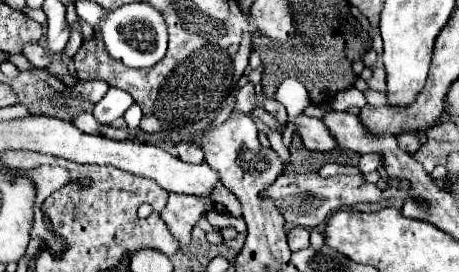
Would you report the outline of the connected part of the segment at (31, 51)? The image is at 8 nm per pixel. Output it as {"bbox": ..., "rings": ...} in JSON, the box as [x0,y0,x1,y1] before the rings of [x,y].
{"bbox":[23,43,49,67],"rings":[[[29,43],[29,45],[25,45],[23,47],[23,55],[35,65],[35,67],[47,67],[47,63],[49,63],[49,53],[43,49],[43,47],[39,47],[37,43]]]}

